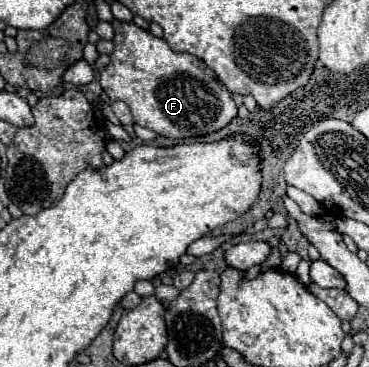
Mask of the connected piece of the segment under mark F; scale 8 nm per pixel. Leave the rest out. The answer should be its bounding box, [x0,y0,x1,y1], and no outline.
[100,19,236,139]

